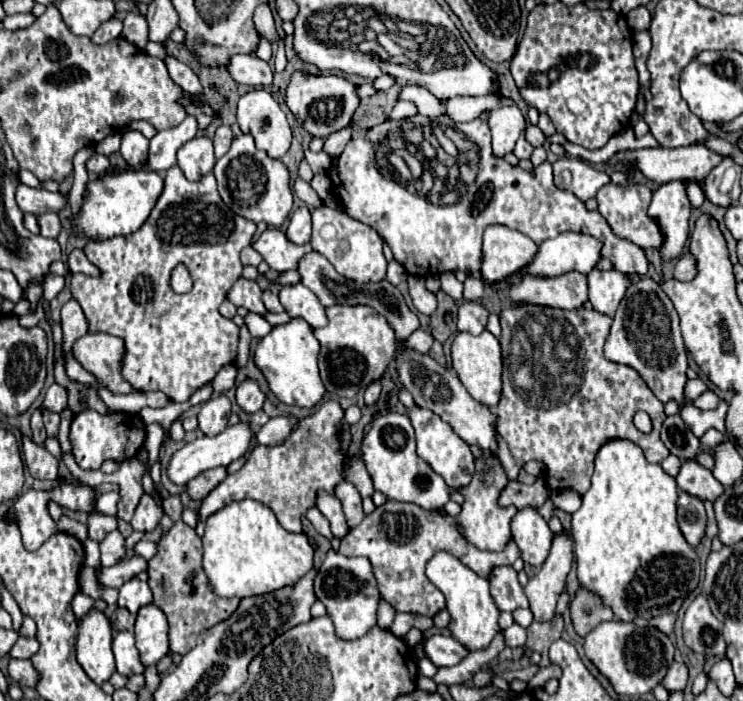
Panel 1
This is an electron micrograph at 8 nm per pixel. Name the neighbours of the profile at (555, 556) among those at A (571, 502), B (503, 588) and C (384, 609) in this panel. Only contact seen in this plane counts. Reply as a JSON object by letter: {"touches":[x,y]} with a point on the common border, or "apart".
{"A":"apart","B":{"touches":[527,597]},"C":"apart"}

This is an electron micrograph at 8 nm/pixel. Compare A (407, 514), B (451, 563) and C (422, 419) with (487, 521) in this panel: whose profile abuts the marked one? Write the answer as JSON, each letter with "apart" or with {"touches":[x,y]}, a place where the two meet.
{"A":{"touches":[486,550]},"B":"apart","C":{"touches":[471,477]}}

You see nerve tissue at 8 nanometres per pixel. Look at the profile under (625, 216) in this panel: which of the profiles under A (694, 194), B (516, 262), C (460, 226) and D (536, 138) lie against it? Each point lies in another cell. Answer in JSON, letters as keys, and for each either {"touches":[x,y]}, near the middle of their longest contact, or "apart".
{"A":"apart","B":"apart","C":{"touches":[617,234]},"D":"apart"}

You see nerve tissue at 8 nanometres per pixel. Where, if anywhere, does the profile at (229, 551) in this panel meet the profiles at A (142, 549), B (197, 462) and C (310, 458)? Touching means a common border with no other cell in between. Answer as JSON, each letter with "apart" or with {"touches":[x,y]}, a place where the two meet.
{"A":"apart","B":"apart","C":{"touches":[266,506]}}

